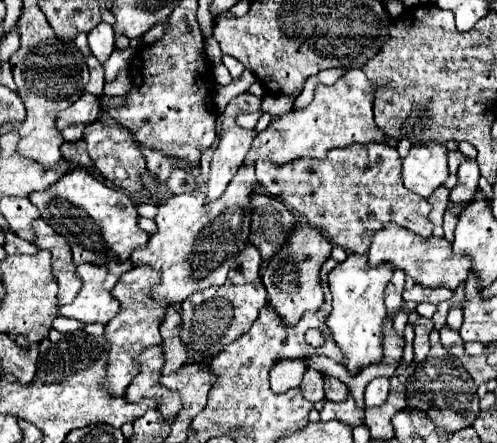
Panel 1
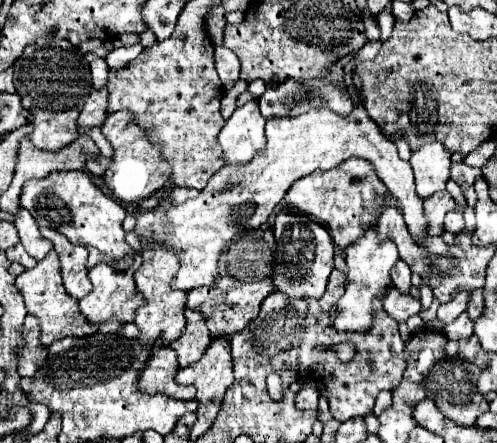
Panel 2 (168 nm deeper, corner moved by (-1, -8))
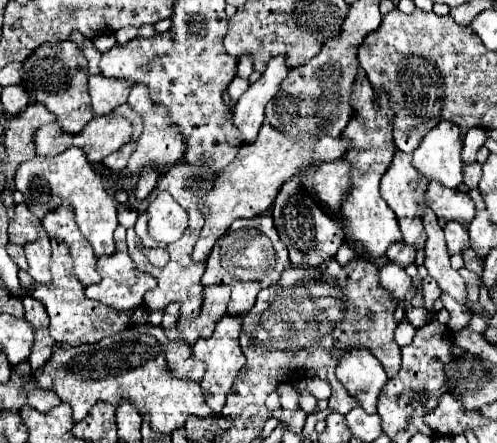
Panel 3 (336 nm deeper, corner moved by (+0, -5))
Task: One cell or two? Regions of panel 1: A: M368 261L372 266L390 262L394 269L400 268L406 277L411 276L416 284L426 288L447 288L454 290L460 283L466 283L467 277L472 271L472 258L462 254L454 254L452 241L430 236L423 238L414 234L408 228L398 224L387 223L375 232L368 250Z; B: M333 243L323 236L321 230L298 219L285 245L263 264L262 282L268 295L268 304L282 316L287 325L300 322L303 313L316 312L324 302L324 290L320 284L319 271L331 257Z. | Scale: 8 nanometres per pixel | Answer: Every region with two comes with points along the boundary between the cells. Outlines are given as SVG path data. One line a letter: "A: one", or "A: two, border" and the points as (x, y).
A: one
B: one

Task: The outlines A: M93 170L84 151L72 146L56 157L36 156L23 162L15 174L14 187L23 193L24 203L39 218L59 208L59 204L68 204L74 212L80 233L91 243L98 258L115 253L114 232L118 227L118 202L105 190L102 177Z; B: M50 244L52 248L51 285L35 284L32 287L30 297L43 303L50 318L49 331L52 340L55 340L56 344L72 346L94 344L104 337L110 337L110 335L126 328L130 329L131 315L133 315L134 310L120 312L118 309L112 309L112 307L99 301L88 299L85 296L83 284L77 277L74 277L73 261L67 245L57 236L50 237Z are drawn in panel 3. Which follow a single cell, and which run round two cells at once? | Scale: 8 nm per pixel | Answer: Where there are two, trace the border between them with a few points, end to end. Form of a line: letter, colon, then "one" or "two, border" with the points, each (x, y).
A: one
B: one

